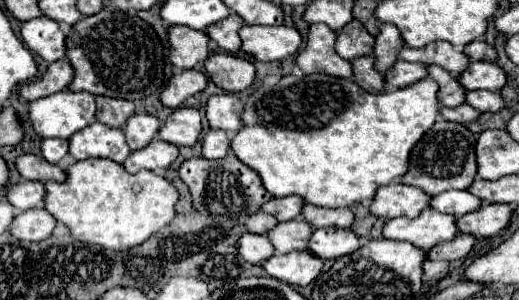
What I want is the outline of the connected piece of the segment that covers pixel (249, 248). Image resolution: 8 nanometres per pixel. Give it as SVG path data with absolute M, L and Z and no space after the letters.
M243 234L239 238L239 254L251 264L261 264L275 254L275 248L265 234Z

